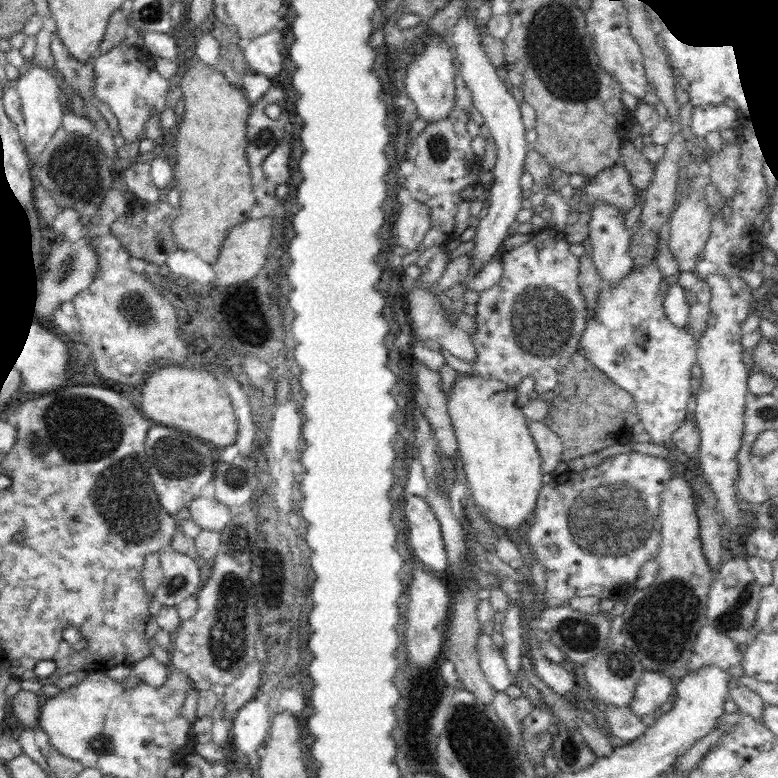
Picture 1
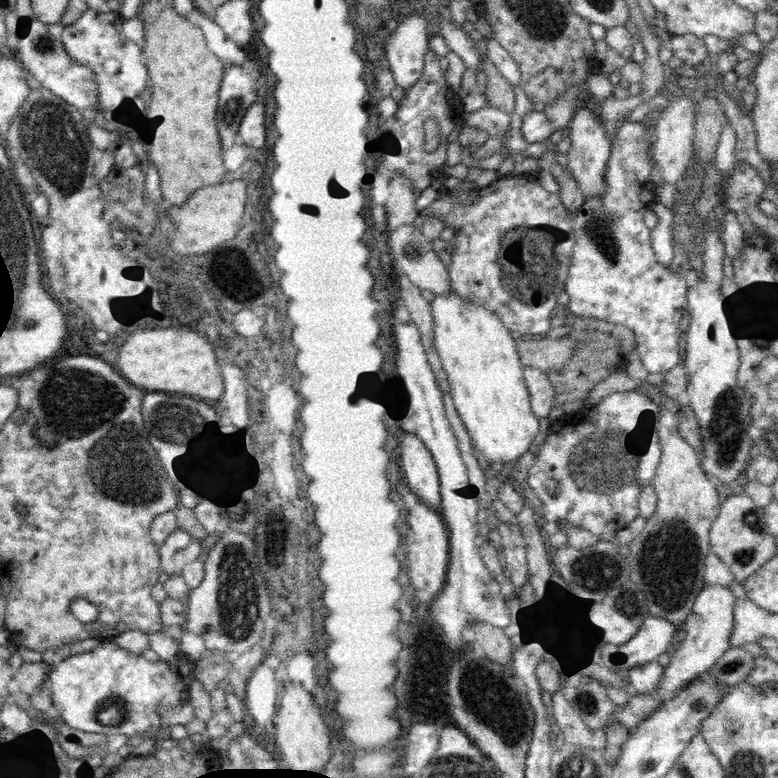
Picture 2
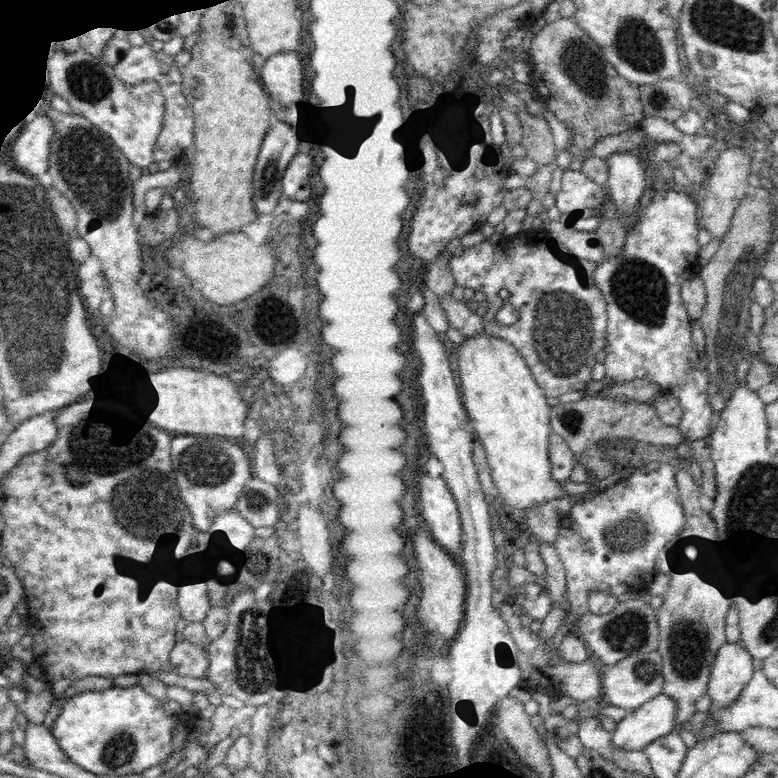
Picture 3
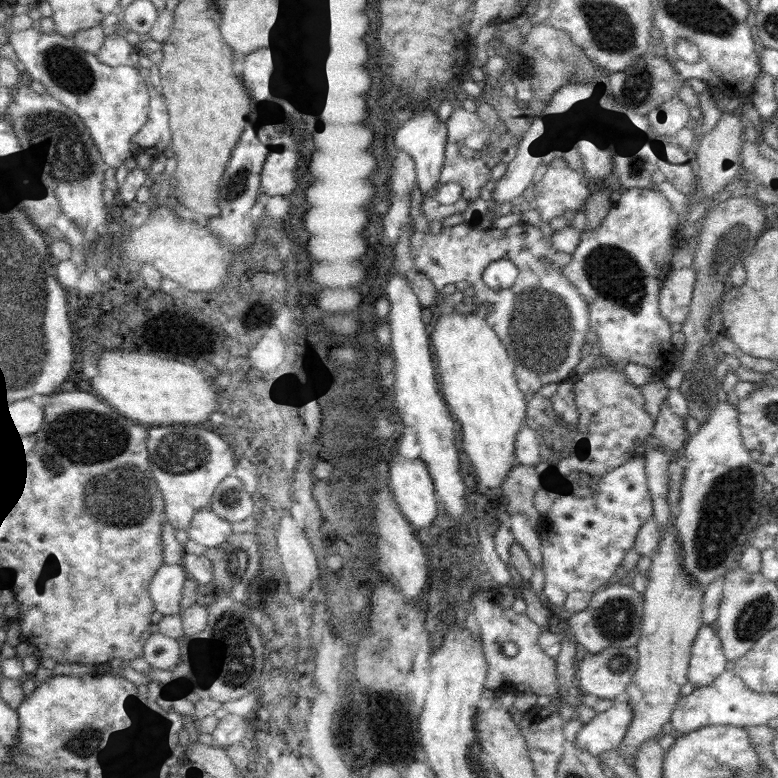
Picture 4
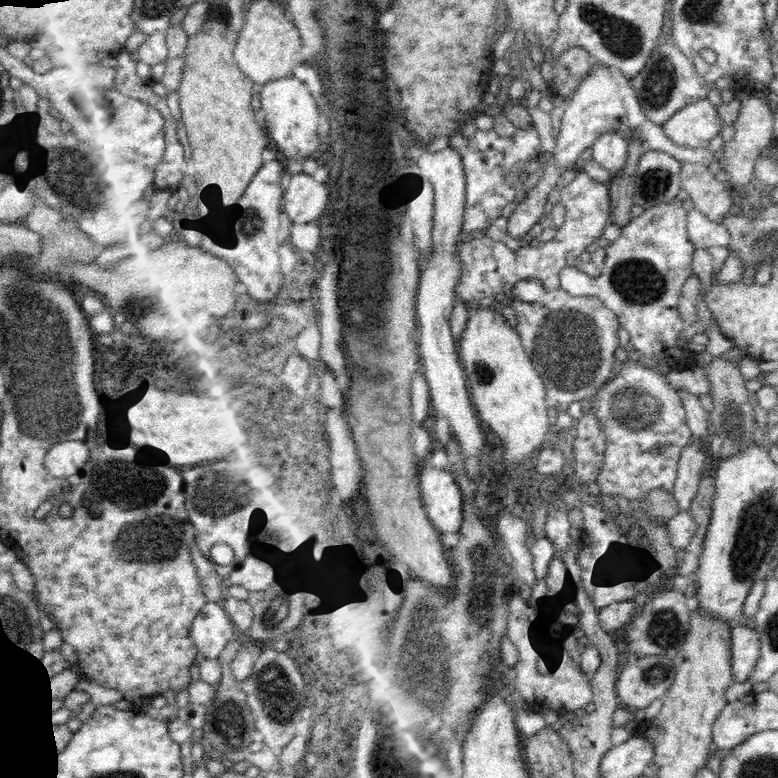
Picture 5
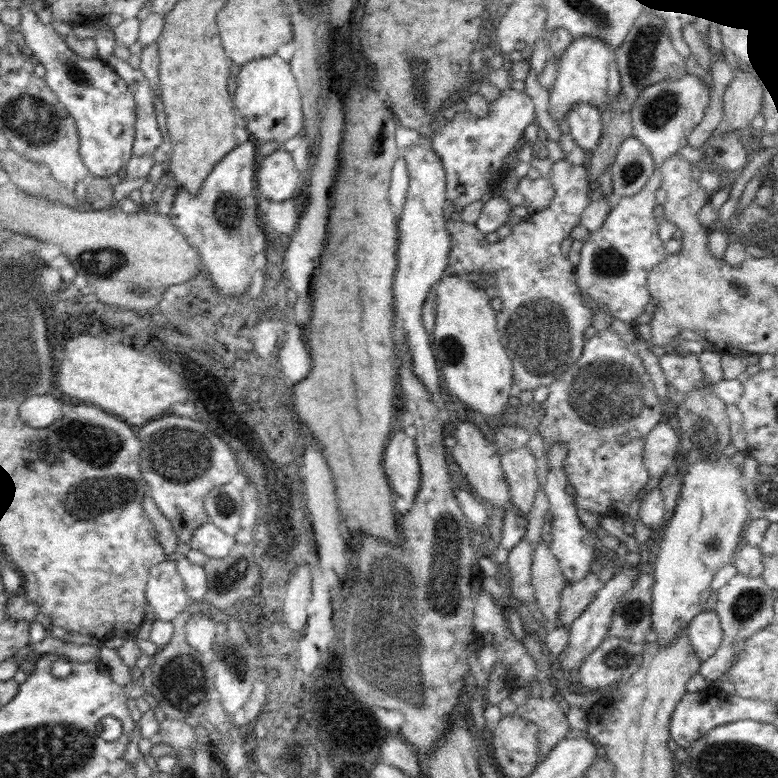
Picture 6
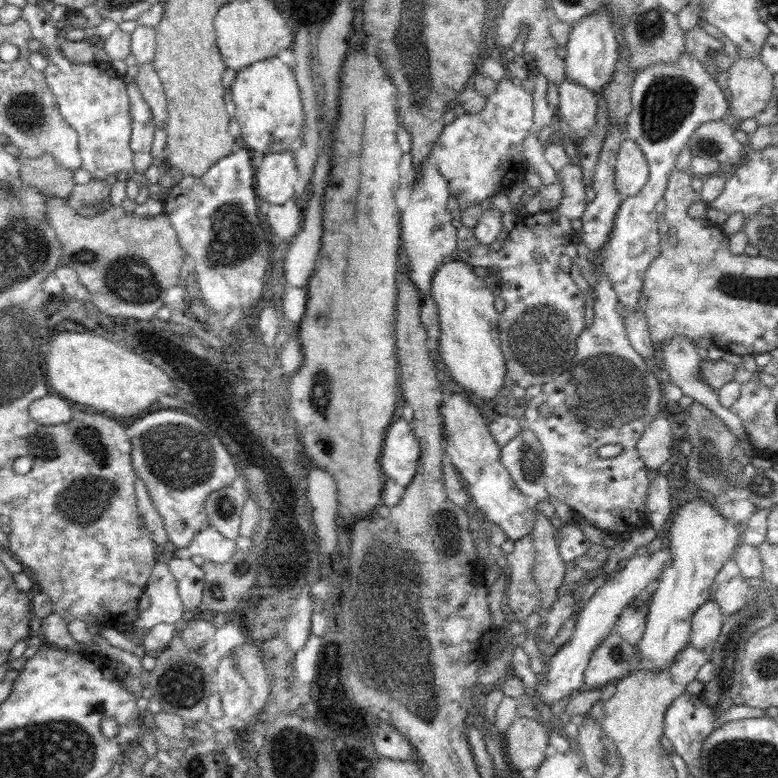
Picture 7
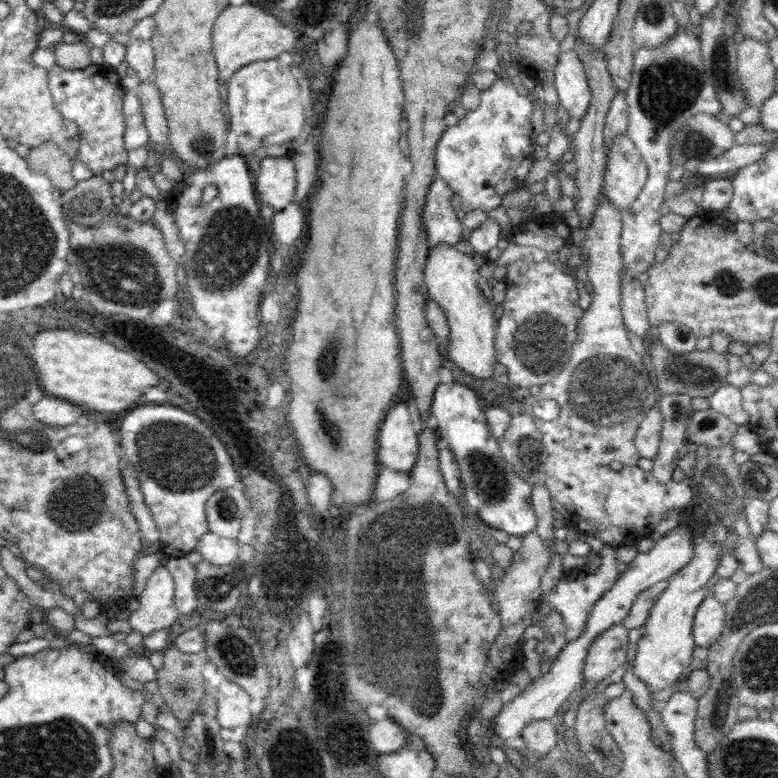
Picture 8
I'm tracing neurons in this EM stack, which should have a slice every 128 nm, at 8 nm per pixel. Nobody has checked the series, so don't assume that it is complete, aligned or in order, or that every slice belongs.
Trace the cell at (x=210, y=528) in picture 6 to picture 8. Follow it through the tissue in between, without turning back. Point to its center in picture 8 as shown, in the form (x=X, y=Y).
(x=216, y=549)

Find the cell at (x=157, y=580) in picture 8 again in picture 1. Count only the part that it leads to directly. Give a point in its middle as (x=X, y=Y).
(x=182, y=577)

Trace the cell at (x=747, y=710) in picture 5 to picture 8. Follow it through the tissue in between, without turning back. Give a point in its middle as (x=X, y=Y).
(x=680, y=715)

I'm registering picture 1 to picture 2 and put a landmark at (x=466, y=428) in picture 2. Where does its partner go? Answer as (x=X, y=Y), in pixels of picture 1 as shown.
(x=470, y=481)

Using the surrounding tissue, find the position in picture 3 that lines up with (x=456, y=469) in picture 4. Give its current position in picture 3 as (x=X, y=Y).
(x=479, y=476)

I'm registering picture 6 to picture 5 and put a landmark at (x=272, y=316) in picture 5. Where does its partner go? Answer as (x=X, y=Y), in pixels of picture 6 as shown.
(x=245, y=290)

